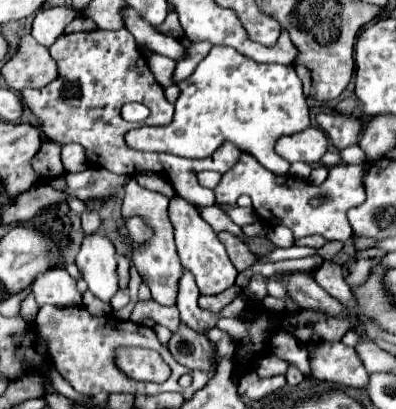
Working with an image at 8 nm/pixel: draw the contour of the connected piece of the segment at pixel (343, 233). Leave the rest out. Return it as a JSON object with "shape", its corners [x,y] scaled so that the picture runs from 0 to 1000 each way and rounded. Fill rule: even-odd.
{"shape":[[[614,374],[609,389],[593,399],[593,408],[558,433],[553,452],[538,467],[548,501],[593,501],[593,491],[609,477],[629,477],[654,535],[664,535],[679,550],[725,550],[740,565],[745,584],[801,570],[816,575],[821,584],[876,589],[891,575],[876,516],[922,491],[922,457],[917,457],[922,413],[932,413],[927,394],[912,403],[866,403],[866,399],[846,403],[836,408],[831,433],[816,443],[816,452],[795,457],[780,443],[760,443],[735,428],[679,423],[679,413],[669,413],[639,379]],[[801,472],[826,477],[831,491],[811,506],[785,506],[780,487]]]}

